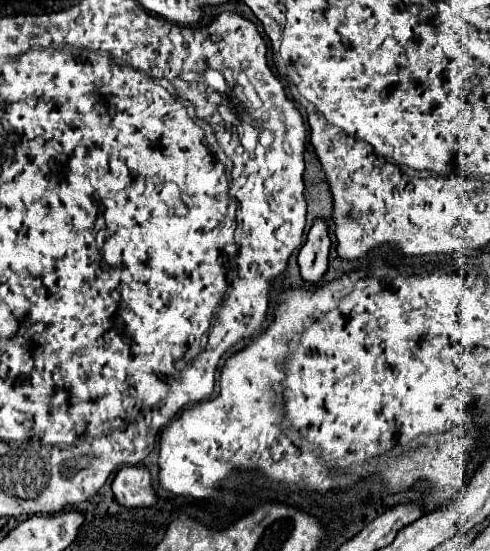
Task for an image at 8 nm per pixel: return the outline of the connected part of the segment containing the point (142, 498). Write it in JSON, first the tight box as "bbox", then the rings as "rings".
{"bbox":[112,467,158,509],"rings":[[[122,467],[112,481],[112,491],[118,505],[128,509],[152,507],[158,501],[150,469],[146,467]]]}

